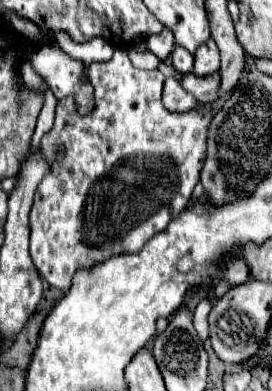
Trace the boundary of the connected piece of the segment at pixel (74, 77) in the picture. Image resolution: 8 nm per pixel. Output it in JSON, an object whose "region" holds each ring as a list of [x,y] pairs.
{"region":[[[34,49],[32,69],[44,77],[56,99],[76,95],[80,91],[82,61],[68,57],[62,49]]]}

